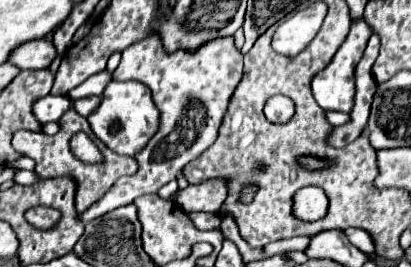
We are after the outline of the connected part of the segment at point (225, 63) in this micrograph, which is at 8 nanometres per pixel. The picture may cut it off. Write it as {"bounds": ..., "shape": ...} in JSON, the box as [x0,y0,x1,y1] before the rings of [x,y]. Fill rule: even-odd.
{"bounds":[77,34,243,224],"shape":[[[151,34],[123,50],[121,62],[113,72],[115,80],[137,80],[149,86],[155,106],[159,106],[159,130],[147,146],[135,154],[139,170],[135,176],[119,178],[111,190],[77,218],[87,224],[119,206],[131,204],[143,194],[153,194],[167,182],[175,180],[181,168],[203,154],[217,138],[229,98],[243,76],[243,52],[235,48],[231,36],[215,38],[201,44],[195,52],[167,52],[159,34]]]}

